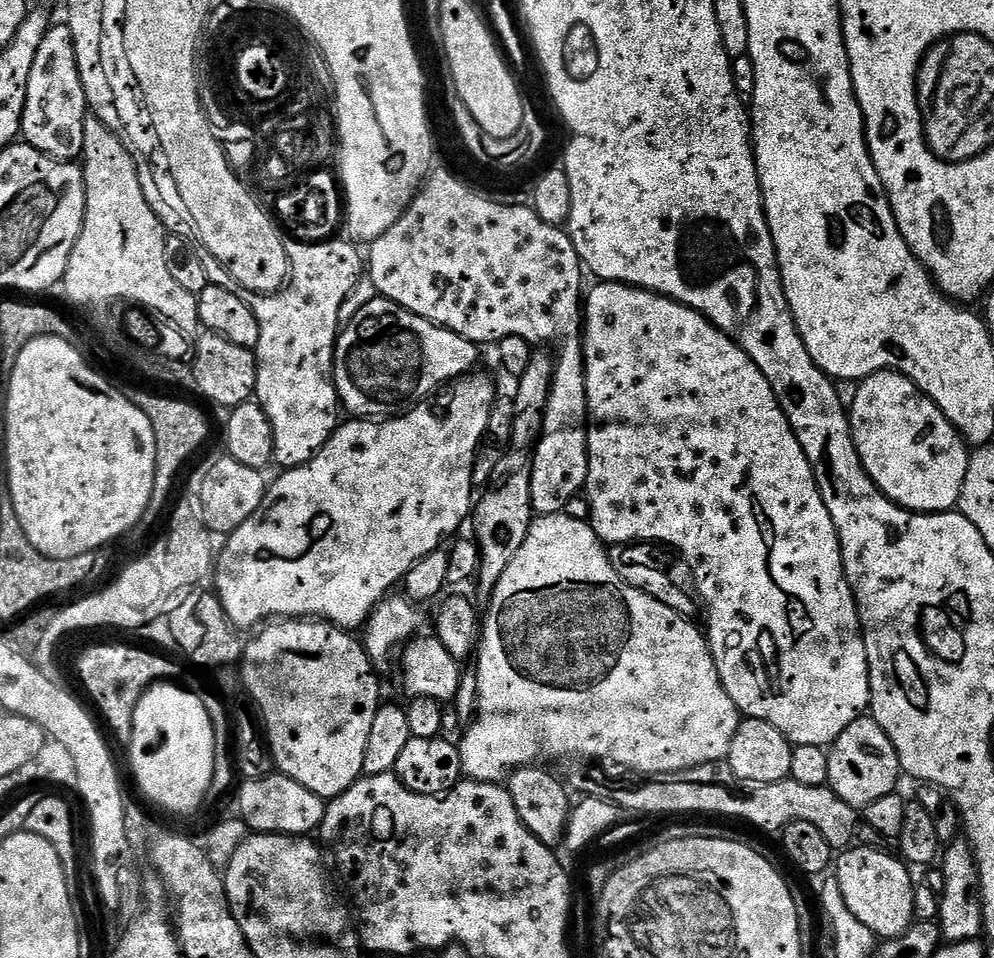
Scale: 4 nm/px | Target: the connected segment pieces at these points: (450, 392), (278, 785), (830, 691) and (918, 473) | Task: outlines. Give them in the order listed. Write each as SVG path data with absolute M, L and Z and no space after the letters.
M476 370L460 377L459 380L451 381L443 390L429 396L424 403L415 404L413 408L391 418L352 418L349 419L349 424L341 423L314 459L297 468L281 471L281 476L273 484L271 481L267 485L262 506L258 506L258 510L254 510L254 514L246 518L246 522L242 522L242 526L238 526L238 530L234 530L227 537L228 545L221 556L219 553L214 564L214 591L219 596L231 624L243 630L252 627L255 629L269 618L315 618L345 630L363 629L367 625L368 617L380 605L381 600L395 589L392 587L395 584L397 587L408 571L422 558L426 558L426 554L437 551L443 545L440 543L443 542L444 536L455 537L455 532L463 524L465 527L466 521L471 517L474 511L472 467L481 451L480 439L485 439L492 406L497 399L498 393L491 378Z
M273 774L261 780L244 780L239 788L240 812L238 816L253 833L307 837L319 829L324 817L326 801L288 776Z
M596 282L593 285L587 289L582 304L582 343L588 403L586 496L588 492L588 508L592 511L590 523L597 538L608 546L632 546L635 540L661 540L664 544L673 544L684 555L696 579L695 595L708 603L708 649L712 651L718 678L722 678L722 686L726 694L730 694L734 706L747 719L770 722L770 726L778 729L793 746L830 746L840 737L842 730L850 726L850 722L859 720L869 711L872 703L864 634L860 630L856 599L844 573L840 539L830 518L830 510L826 510L826 502L822 502L814 470L786 414L780 409L766 374L758 370L732 337L715 328L703 312L695 312L668 296L634 288L631 284Z
M887 371L876 372L873 376L867 376L865 380L859 381L860 389L858 390L858 398L854 398L854 406L850 410L850 423L852 426L852 437L856 443L856 449L860 455L862 466L868 472L868 476L873 482L880 487L885 496L891 498L894 503L902 508L908 509L910 512L951 512L959 505L960 495L962 494L962 482L966 482L966 470L968 469L968 457L970 455L969 445L963 436L956 431L956 428L942 414L942 410L938 410L938 406L929 396L917 388L915 382L910 378L906 378L900 372Z

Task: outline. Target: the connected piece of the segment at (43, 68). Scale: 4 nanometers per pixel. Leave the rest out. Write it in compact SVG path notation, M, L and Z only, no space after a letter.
M67 23L49 27L38 55L30 82L26 86L26 106L20 123L23 143L56 160L76 162L84 154L84 117L89 115L82 79L79 78L78 58L75 57L74 38Z

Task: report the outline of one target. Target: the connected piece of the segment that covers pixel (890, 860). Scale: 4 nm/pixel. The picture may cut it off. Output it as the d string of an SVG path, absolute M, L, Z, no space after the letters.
M853 846L841 851L834 864L834 880L840 885L846 906L850 906L850 914L854 914L854 918L878 938L889 940L912 927L916 914L916 890L914 879L908 873L909 865L903 859L880 850L876 846Z

